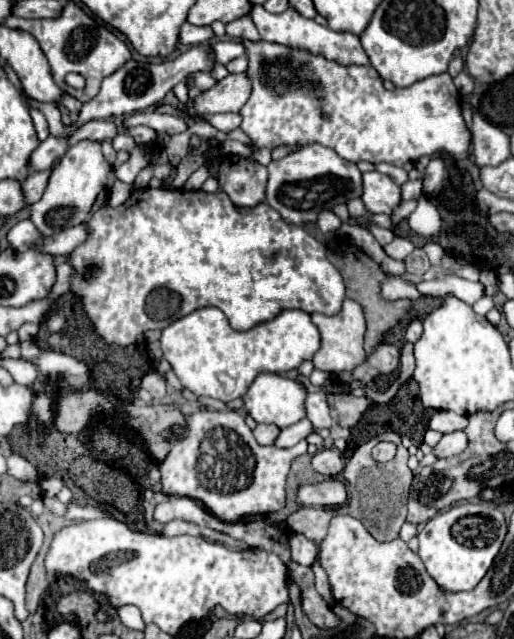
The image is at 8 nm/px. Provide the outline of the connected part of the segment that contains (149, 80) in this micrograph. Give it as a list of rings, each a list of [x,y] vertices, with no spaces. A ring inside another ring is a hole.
[[[211,44],[193,46],[191,50],[181,54],[179,58],[165,60],[161,64],[141,64],[141,62],[129,60],[115,74],[111,74],[103,80],[99,94],[91,102],[81,106],[79,118],[77,118],[77,122],[73,122],[73,126],[83,126],[91,120],[103,120],[103,118],[109,118],[109,116],[131,114],[131,112],[145,110],[149,106],[157,106],[165,98],[165,94],[169,90],[173,90],[175,84],[183,82],[183,78],[187,78],[191,72],[199,72],[199,70],[211,72],[213,66],[215,66],[215,56],[211,54]]]

